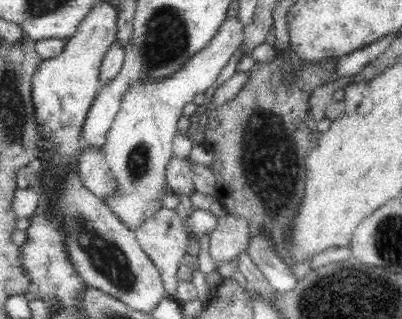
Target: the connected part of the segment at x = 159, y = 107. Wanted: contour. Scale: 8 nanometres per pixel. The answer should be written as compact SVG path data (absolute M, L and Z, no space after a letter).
M233 17L226 19L221 26L218 34L204 48L202 52L191 56L191 59L174 74L171 74L167 79L161 80L159 83L138 83L126 91L121 104L120 111L114 117L114 120L108 129L108 134L104 138L104 144L101 151L105 154L105 161L108 163L114 179L116 179L116 188L112 192L112 196L108 196L104 201L104 205L108 205L108 209L114 213L116 219L128 227L130 231L134 231L145 222L151 219L162 207L162 198L165 197L167 186L166 182L166 167L173 156L173 138L176 133L177 123L179 118L184 116L183 109L192 102L196 94L205 92L216 82L216 78L226 62L232 58L236 49L243 44L245 26L240 22L240 19Z

